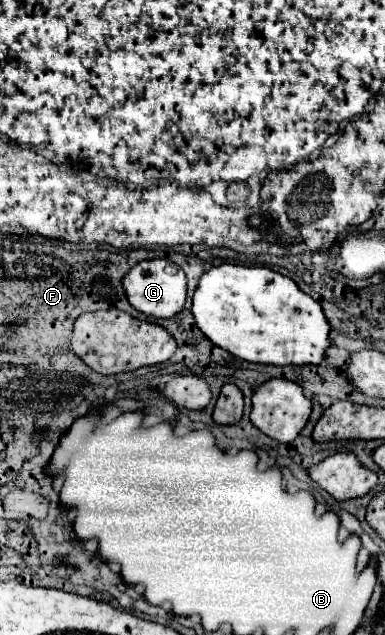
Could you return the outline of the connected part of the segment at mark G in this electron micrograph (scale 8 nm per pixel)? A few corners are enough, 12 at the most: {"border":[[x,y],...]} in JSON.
{"border":[[166,258],[138,262],[124,278],[128,302],[154,318],[176,316],[186,276]]}

